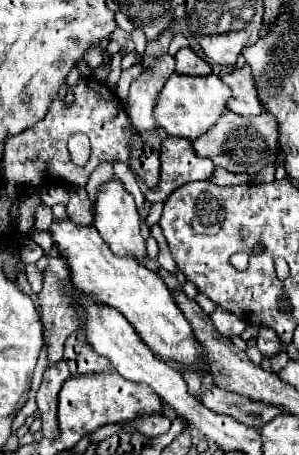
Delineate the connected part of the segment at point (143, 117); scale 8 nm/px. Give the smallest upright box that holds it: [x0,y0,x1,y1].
[126,55,174,133]

